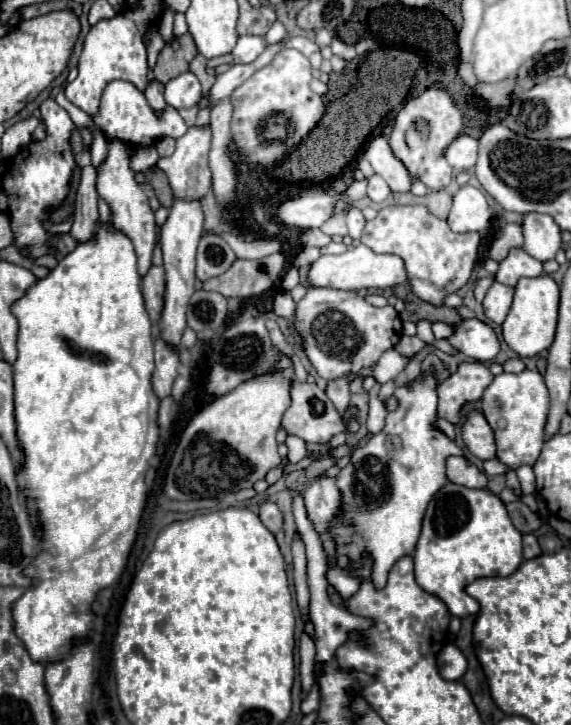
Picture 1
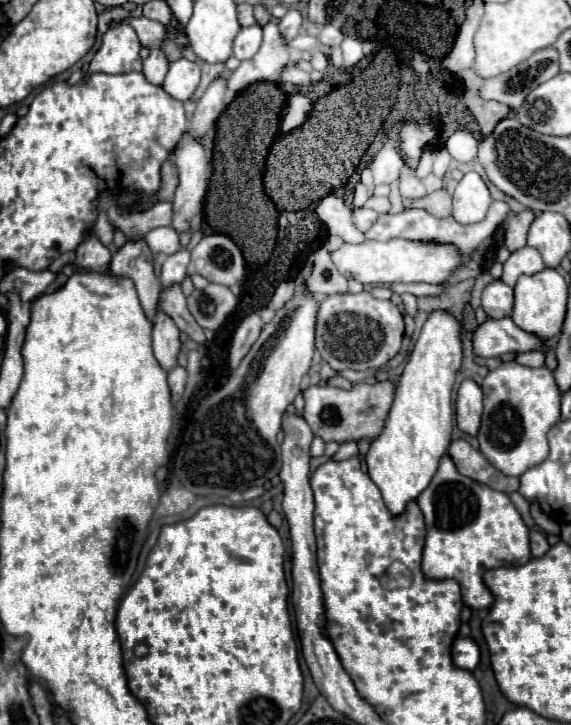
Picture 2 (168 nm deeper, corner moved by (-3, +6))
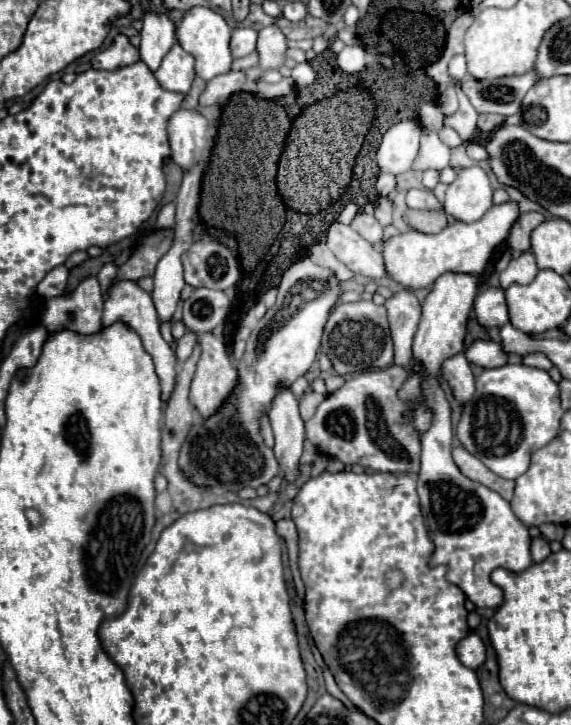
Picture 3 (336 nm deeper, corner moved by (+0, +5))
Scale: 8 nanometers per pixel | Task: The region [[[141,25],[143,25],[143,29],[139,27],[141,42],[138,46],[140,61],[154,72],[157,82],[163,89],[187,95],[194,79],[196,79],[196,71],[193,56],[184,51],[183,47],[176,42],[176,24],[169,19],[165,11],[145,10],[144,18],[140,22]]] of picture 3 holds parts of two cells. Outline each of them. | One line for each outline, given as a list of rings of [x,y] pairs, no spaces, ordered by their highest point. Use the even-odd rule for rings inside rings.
[[[145,10],[141,25],[143,29],[139,27],[141,42],[138,46],[140,61],[155,72],[161,66],[165,54],[176,43],[176,24],[165,11]]]
[[[176,42],[169,53],[165,54],[161,66],[154,75],[163,89],[185,96],[196,79],[193,56]]]

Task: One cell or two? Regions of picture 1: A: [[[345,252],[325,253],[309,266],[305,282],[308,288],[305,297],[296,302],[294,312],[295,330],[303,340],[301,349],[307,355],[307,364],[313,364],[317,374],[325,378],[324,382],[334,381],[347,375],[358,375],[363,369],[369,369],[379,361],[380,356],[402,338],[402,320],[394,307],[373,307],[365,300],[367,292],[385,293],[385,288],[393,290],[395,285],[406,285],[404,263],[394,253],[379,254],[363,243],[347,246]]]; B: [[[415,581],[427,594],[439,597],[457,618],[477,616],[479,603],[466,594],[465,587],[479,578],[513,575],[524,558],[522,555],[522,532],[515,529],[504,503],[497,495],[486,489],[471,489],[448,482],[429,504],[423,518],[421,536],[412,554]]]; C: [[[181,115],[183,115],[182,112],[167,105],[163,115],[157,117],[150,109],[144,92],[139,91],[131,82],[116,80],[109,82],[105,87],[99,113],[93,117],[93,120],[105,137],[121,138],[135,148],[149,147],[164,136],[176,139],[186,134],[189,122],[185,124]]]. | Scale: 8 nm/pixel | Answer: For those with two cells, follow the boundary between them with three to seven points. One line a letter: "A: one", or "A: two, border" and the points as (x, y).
A: two, border (310, 287), (325, 286), (338, 289), (352, 289), (363, 294)
B: one
C: one

